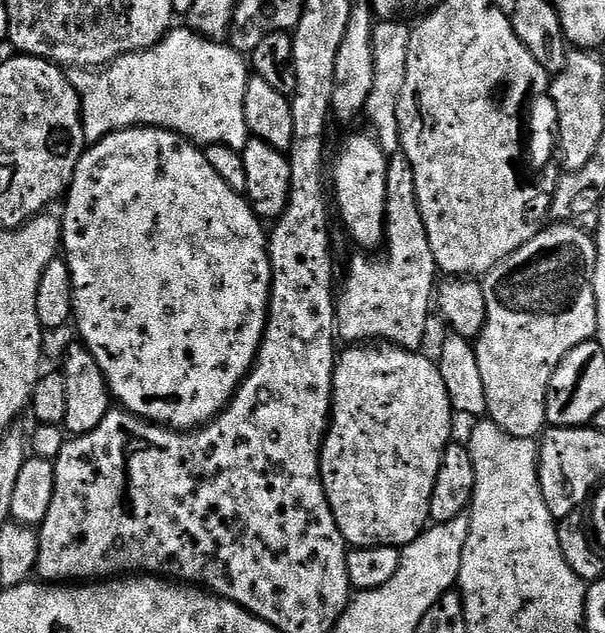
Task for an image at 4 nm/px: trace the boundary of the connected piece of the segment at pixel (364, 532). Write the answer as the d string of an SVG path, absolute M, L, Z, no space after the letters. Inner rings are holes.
M356 344L348 348L345 354L343 351L337 357L332 385L332 416L328 432L324 435L324 446L320 449L320 478L324 482L324 491L336 517L338 528L349 547L394 546L403 548L409 546L418 535L424 533L432 513L432 493L434 484L438 480L438 468L442 464L444 449L453 441L452 416L454 417L454 409L439 365L433 359L431 362L424 352L404 350L401 346L391 344Z

